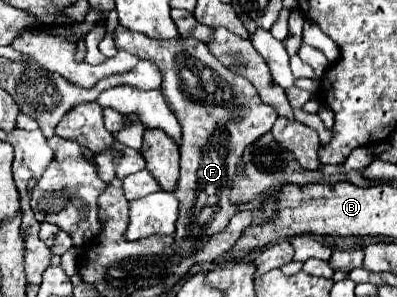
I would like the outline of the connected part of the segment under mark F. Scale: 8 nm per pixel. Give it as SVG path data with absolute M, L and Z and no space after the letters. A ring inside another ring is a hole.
M120 25L114 33L114 41L118 49L134 53L138 59L148 59L160 69L162 95L182 127L180 179L174 189L174 195L180 201L180 217L174 239L178 253L188 253L212 233L226 229L230 217L238 211L238 205L230 201L230 191L236 173L244 169L242 155L256 139L272 129L278 113L262 103L246 77L226 69L202 41L154 41L142 33L122 29ZM224 93L228 93L230 99ZM212 133L214 141L208 141Z

